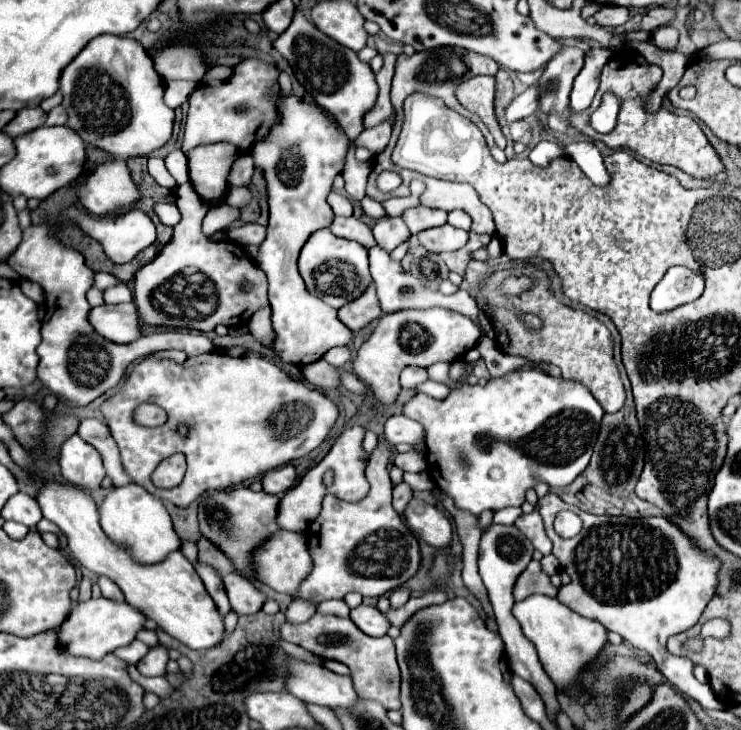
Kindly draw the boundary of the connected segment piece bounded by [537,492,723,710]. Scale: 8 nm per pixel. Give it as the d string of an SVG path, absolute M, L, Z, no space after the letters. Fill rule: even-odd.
M553 492L537 500L537 510L553 542L553 554L561 562L561 570L571 578L571 584L559 588L557 600L587 618L599 620L637 650L645 650L655 660L659 672L703 708L723 710L711 686L701 684L693 676L695 664L685 656L669 654L665 648L671 634L685 632L699 622L707 602L715 594L719 560L699 550L693 540L661 516L639 520L627 516L593 516L565 504ZM561 510L571 510L583 520L581 534L571 540L557 536L553 530L553 520Z

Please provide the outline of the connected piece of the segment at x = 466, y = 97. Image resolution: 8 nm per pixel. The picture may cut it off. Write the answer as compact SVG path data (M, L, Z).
M475 76L475 78L463 80L457 86L455 96L467 110L475 112L481 118L481 122L493 134L495 144L499 148L505 148L505 136L501 134L501 128L499 128L499 124L495 120L495 112L493 112L493 90L495 90L493 76Z

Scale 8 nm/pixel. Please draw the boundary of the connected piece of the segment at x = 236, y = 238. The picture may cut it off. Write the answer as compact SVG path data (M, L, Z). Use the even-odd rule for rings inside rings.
M246 223L242 226L233 228L227 232L227 236L233 240L233 242L239 242L243 246L257 246L265 240L265 226L258 223Z

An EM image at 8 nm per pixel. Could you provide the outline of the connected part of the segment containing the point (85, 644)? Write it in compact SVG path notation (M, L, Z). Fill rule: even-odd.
M97 598L97 600L87 600L75 604L71 610L71 616L59 626L57 638L61 644L61 650L69 656L83 656L91 660L99 660L101 656L127 646L135 640L135 634L141 630L145 622L145 616L129 606L127 602L113 602L107 598Z

